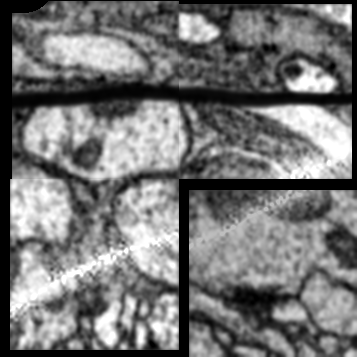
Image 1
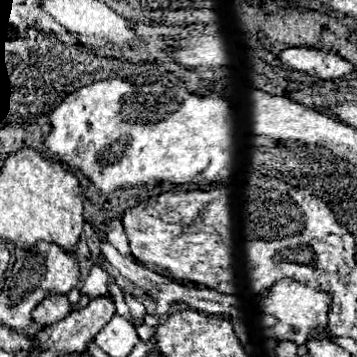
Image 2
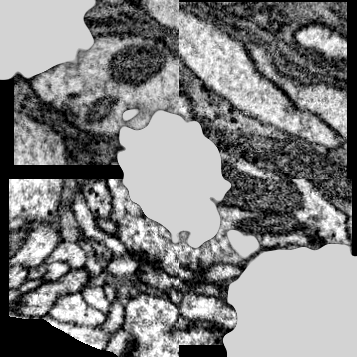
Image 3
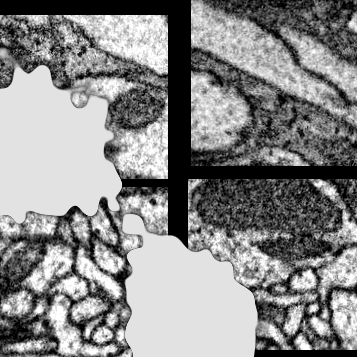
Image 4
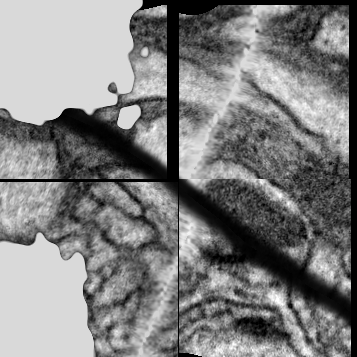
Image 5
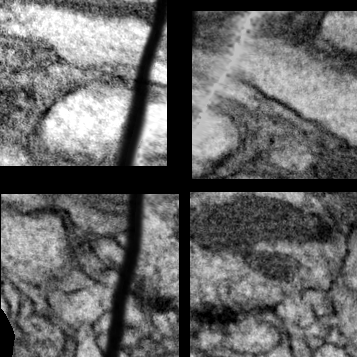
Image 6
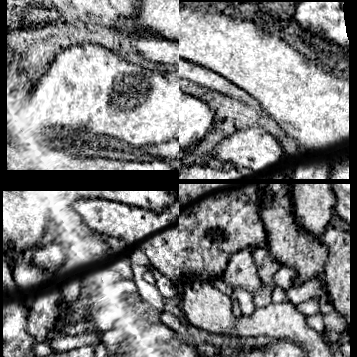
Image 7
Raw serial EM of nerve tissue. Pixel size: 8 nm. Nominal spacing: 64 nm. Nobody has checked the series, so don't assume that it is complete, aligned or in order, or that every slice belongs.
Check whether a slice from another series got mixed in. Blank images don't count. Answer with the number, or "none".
none

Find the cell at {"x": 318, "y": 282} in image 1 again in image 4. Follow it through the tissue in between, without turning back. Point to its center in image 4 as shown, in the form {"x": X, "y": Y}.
{"x": 344, "y": 274}

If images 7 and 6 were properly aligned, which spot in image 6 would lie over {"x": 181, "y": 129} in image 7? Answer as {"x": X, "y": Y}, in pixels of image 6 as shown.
{"x": 210, "y": 143}

